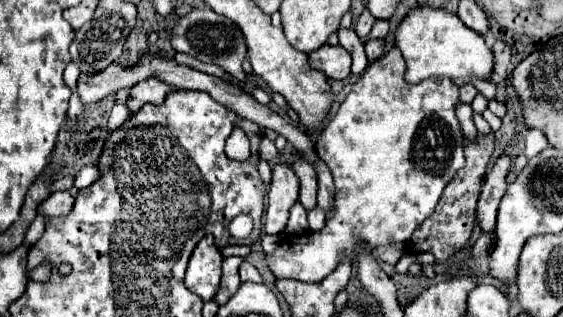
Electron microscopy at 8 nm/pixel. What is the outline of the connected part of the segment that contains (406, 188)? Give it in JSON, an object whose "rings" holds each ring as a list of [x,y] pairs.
{"rings":[[[392,46],[384,58],[372,62],[368,70],[352,86],[352,92],[342,102],[338,114],[320,134],[316,142],[318,156],[330,166],[334,176],[334,206],[320,232],[304,234],[304,238],[286,236],[278,248],[266,256],[266,264],[276,278],[292,278],[300,282],[322,282],[336,270],[342,258],[356,260],[356,248],[374,250],[378,246],[406,242],[416,226],[426,220],[452,176],[464,166],[464,136],[454,108],[458,104],[458,86],[448,78],[426,78],[420,84],[408,84],[404,80],[406,62],[396,46]]]}

